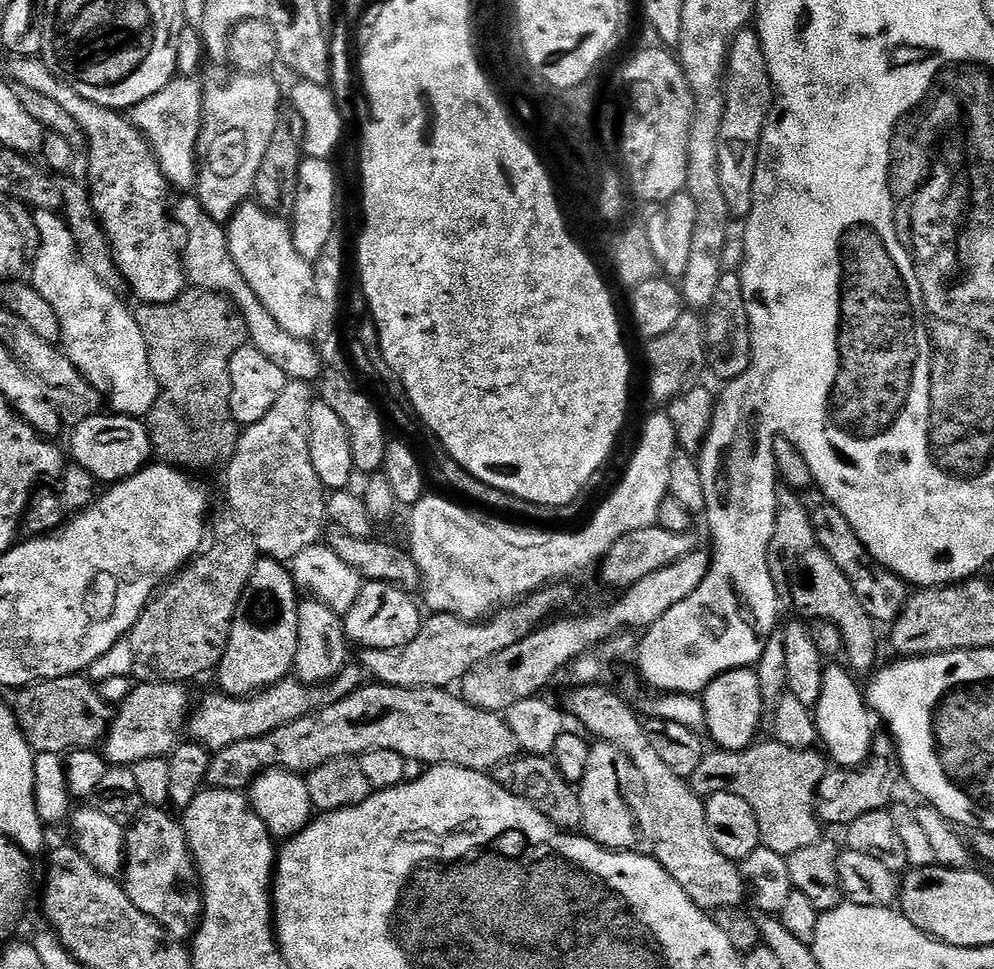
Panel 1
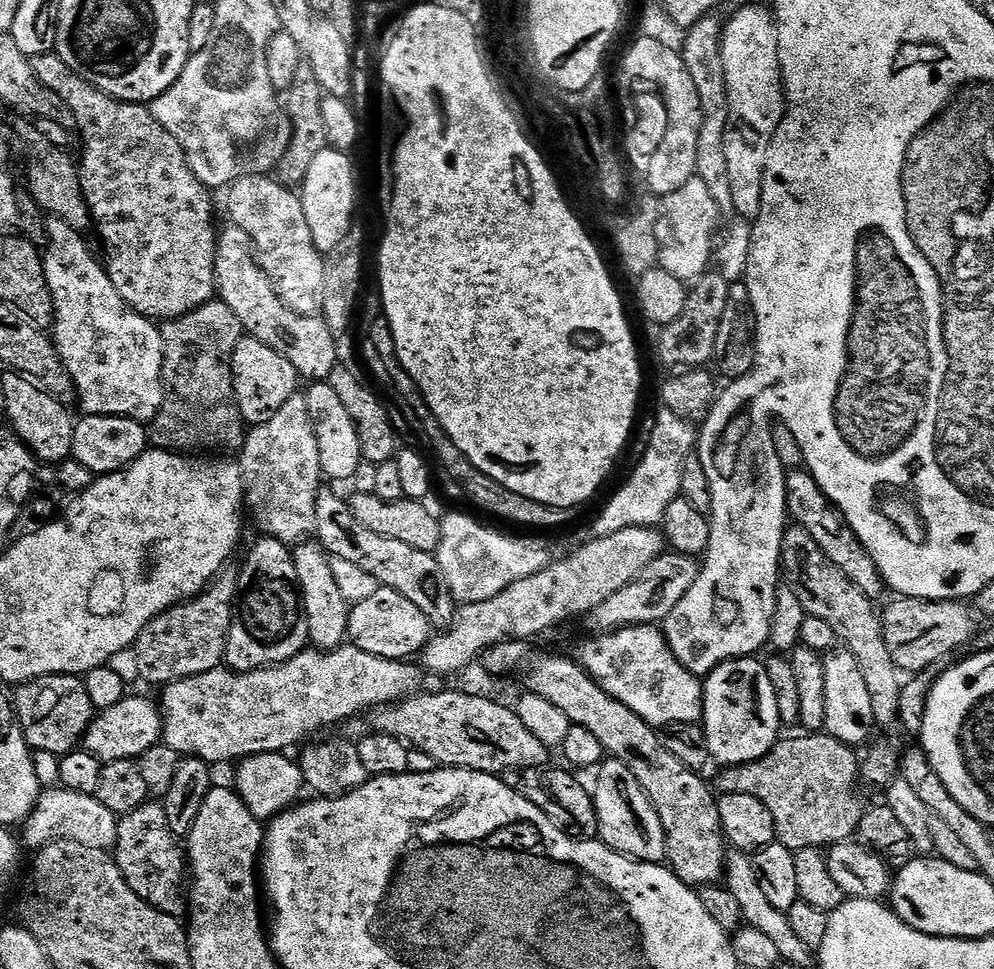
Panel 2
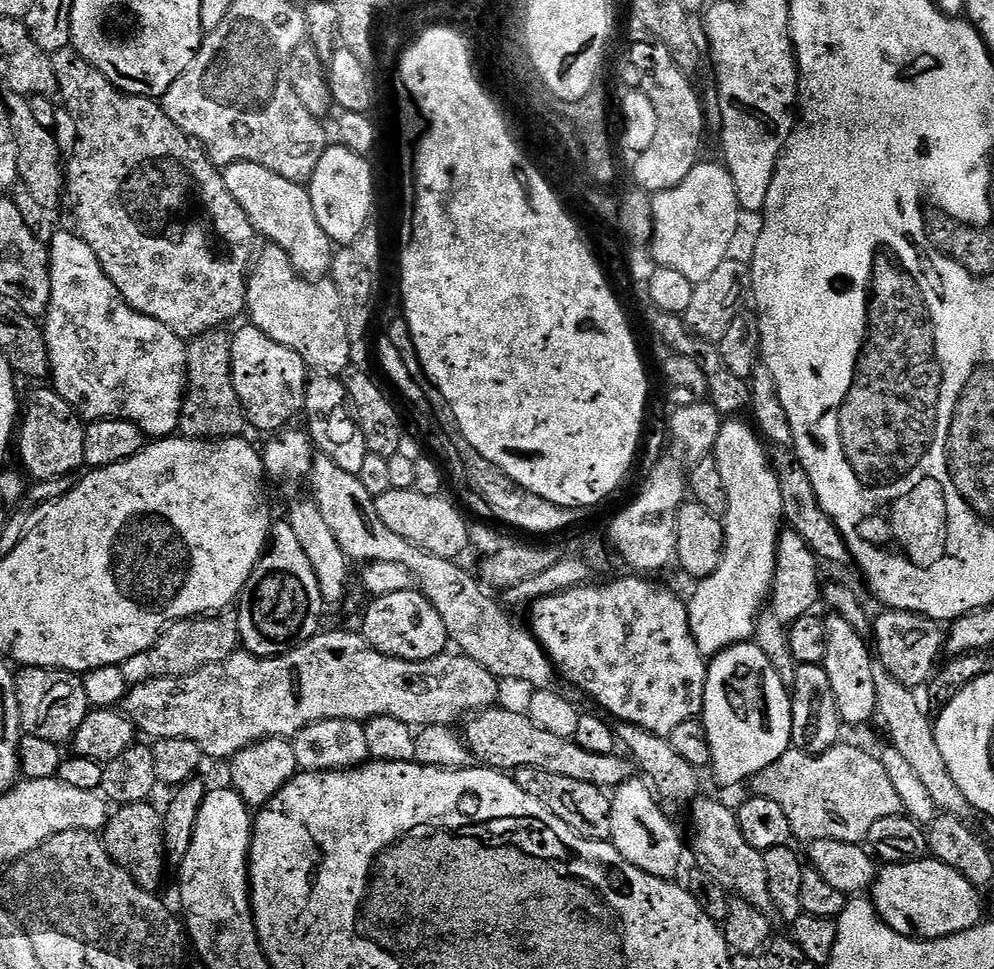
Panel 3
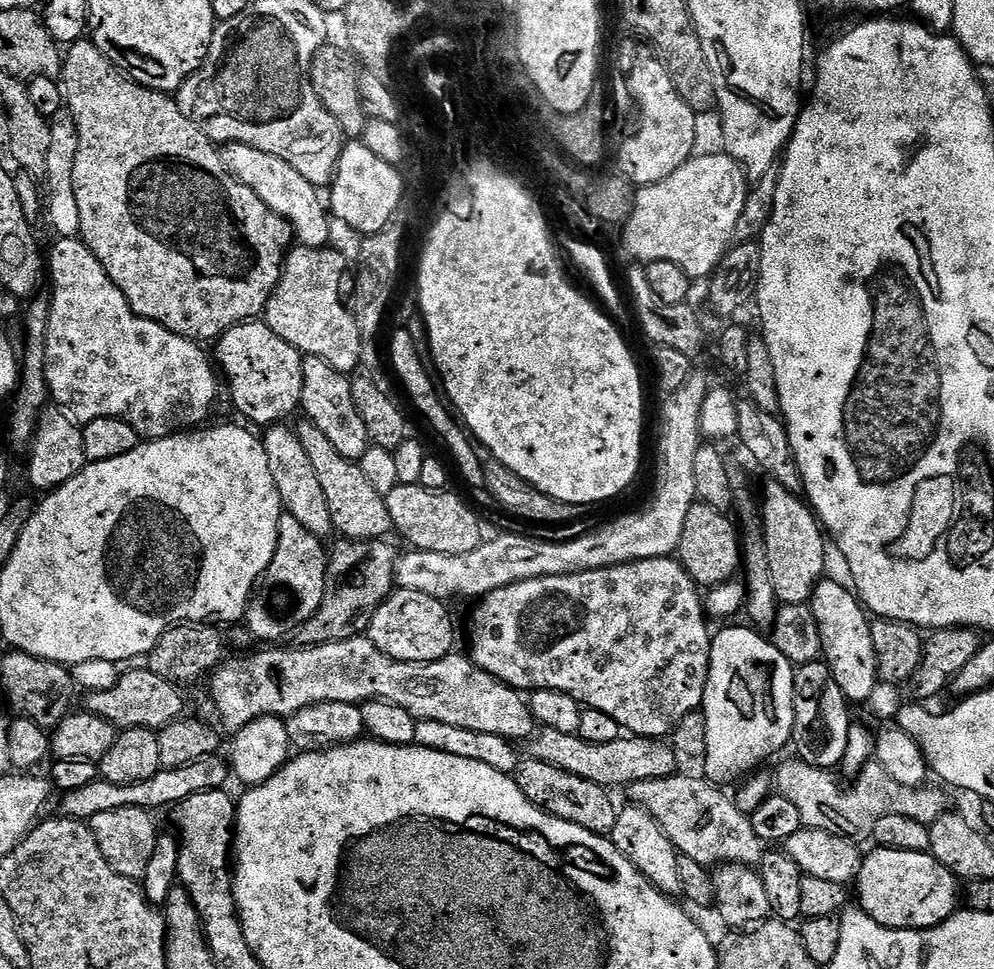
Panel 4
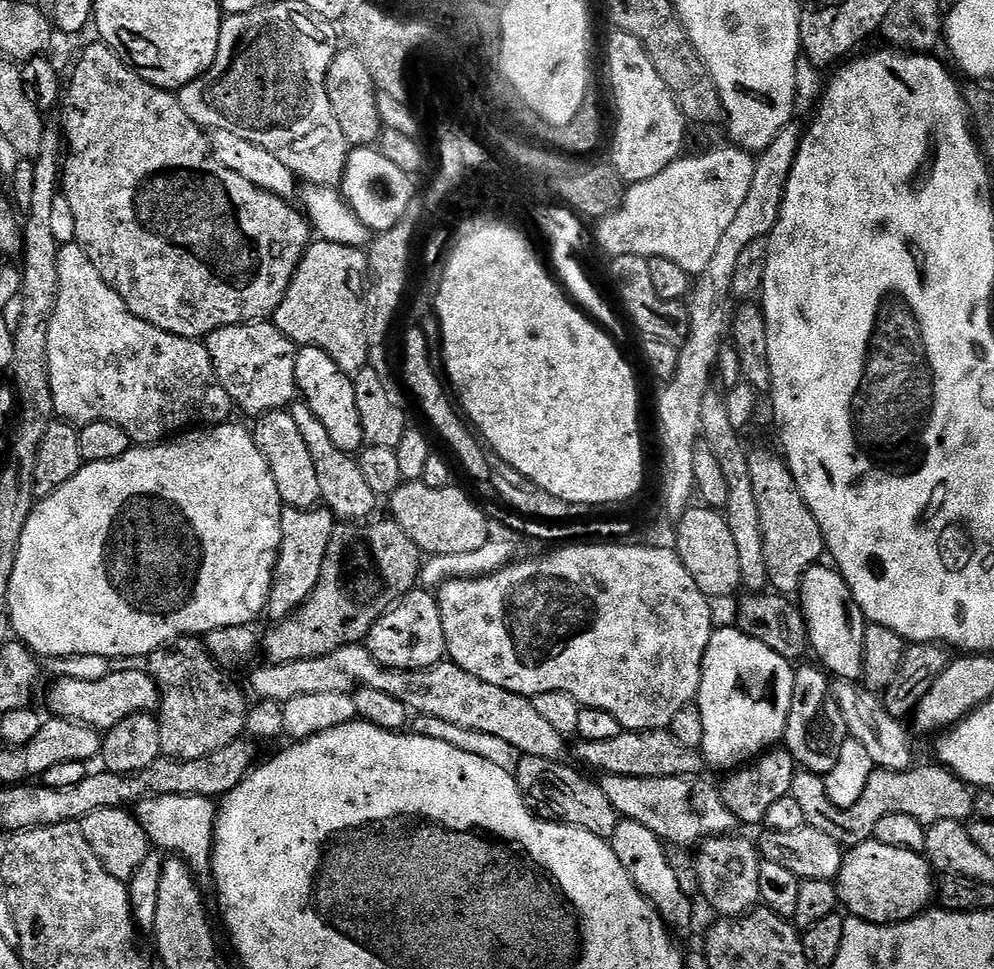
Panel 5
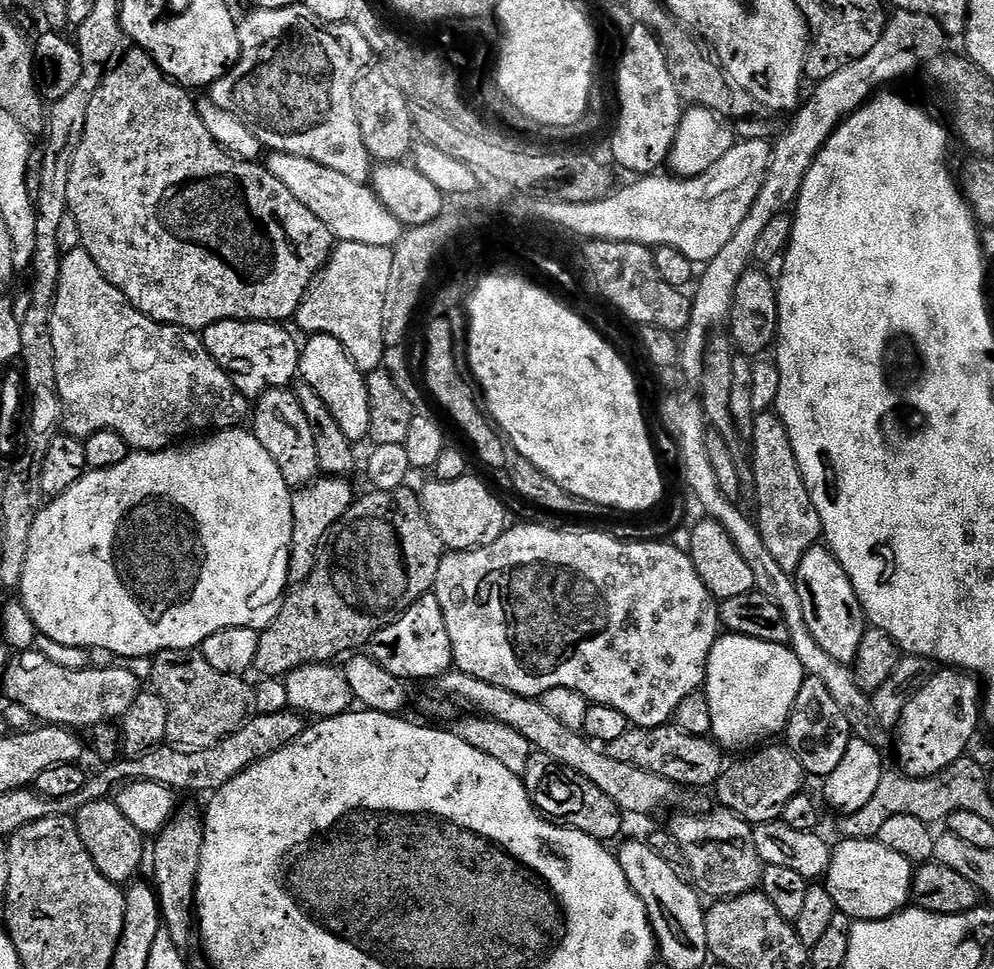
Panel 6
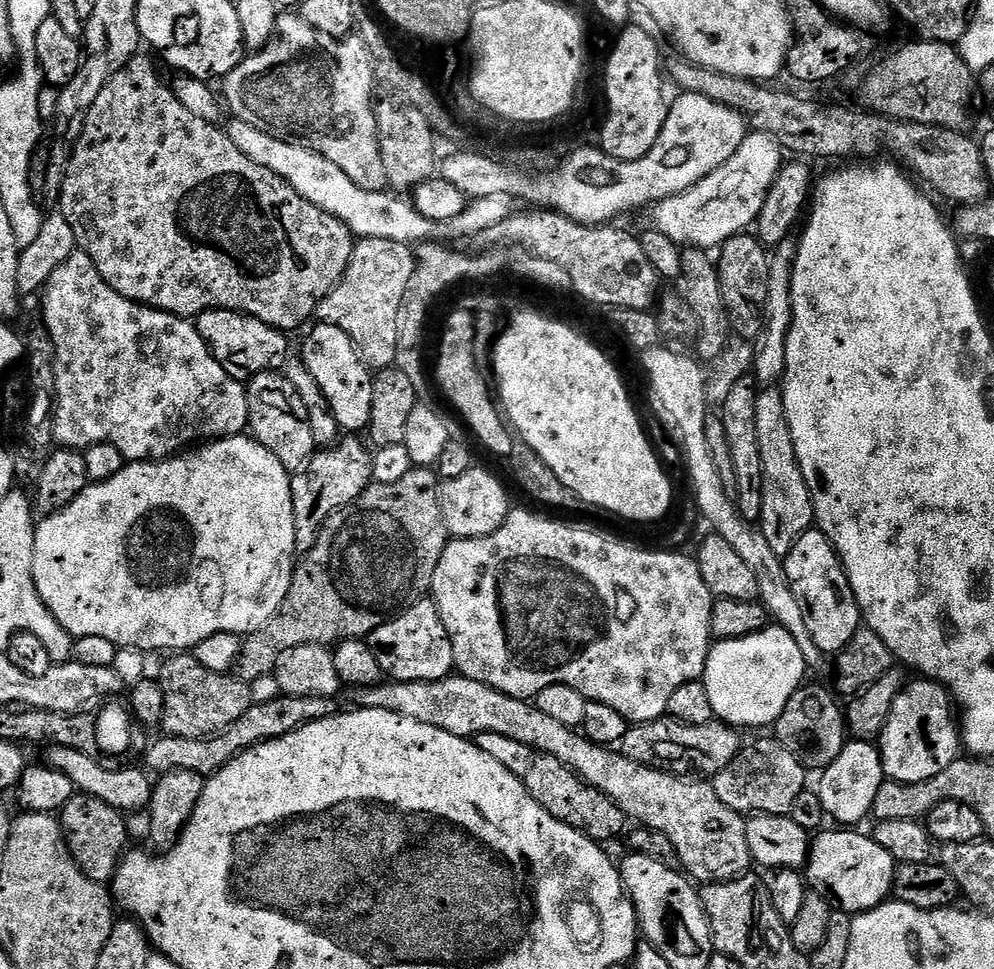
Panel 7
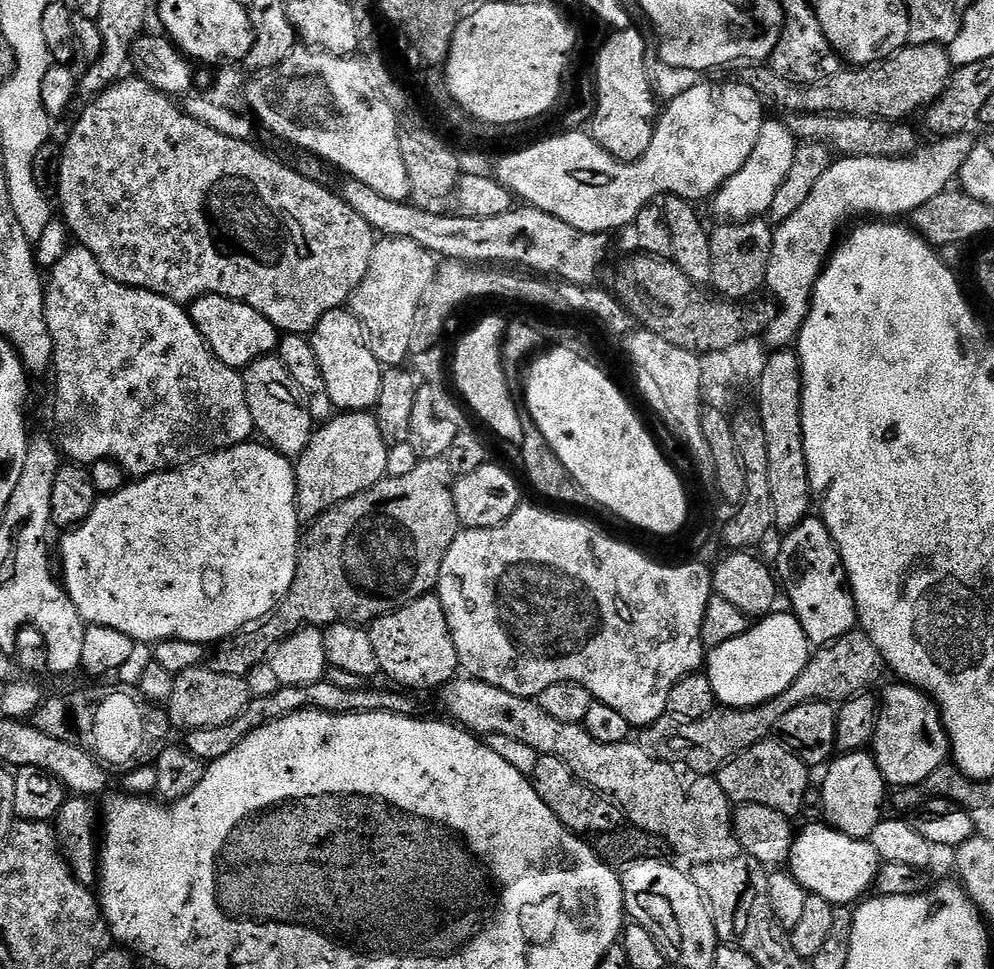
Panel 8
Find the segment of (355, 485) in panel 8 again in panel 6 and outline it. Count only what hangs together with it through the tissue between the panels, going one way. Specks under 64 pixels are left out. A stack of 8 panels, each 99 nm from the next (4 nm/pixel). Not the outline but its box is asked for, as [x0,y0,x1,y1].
[288,474,354,585]

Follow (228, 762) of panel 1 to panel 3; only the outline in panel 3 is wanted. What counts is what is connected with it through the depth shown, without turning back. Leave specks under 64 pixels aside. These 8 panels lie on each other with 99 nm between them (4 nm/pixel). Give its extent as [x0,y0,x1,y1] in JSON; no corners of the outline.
[463,707,634,790]

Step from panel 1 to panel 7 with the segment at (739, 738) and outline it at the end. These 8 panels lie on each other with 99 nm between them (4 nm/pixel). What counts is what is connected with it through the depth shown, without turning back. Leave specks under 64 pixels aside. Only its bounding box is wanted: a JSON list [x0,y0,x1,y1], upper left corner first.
[702,626,809,730]

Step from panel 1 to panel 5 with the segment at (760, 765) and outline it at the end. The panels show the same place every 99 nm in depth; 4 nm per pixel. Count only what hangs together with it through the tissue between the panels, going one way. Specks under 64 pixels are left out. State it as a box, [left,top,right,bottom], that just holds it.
[790,766,976,849]

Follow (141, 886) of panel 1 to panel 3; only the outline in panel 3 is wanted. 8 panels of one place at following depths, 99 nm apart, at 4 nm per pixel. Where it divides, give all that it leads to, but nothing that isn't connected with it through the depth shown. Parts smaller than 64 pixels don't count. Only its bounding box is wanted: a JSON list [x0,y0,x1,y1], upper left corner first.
[102,802,164,893]

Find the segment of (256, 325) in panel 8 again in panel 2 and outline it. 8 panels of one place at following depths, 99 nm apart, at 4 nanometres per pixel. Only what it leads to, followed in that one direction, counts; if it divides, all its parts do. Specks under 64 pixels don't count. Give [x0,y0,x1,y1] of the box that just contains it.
[232,335,298,426]

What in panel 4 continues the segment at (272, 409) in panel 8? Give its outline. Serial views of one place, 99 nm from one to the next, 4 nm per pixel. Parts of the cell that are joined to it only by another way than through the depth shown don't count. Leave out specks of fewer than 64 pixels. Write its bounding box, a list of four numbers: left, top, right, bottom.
[263,423,334,538]

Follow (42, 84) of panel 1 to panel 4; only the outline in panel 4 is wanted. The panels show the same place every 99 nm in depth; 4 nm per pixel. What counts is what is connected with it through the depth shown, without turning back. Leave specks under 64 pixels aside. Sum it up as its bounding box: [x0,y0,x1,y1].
[62,38,294,342]

